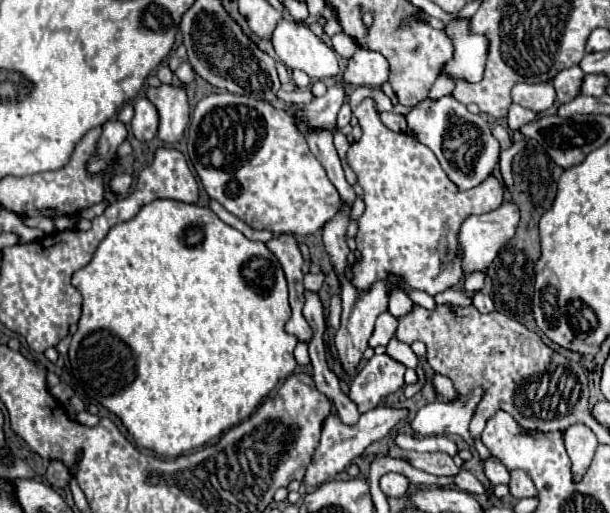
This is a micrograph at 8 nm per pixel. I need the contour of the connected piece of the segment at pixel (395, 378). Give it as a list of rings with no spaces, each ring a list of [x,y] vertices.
[[[374,355],[354,377],[348,397],[360,413],[376,409],[388,395],[404,387],[404,371],[406,367],[388,355]]]

